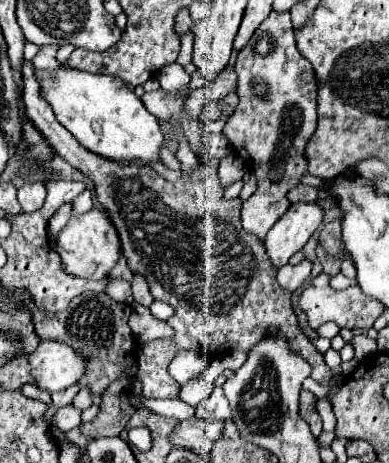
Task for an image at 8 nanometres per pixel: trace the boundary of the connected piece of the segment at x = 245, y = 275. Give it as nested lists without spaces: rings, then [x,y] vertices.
[[[28,60],[22,62],[22,102],[24,102],[26,118],[44,136],[48,146],[52,146],[52,150],[60,158],[64,158],[68,164],[72,164],[82,174],[92,178],[94,188],[96,188],[96,198],[102,204],[102,208],[108,212],[108,218],[120,236],[122,254],[126,256],[130,270],[138,272],[146,278],[154,300],[166,302],[176,310],[174,316],[168,320],[168,324],[174,328],[176,336],[172,340],[154,340],[154,342],[148,342],[138,348],[136,378],[140,380],[142,394],[146,398],[178,398],[180,384],[168,376],[166,368],[180,350],[194,350],[194,352],[206,354],[208,358],[220,358],[232,350],[244,350],[244,352],[252,350],[254,344],[258,344],[270,332],[282,332],[288,338],[290,346],[314,366],[312,378],[324,386],[330,386],[328,380],[332,378],[332,370],[324,364],[322,354],[316,352],[314,344],[302,334],[302,330],[296,322],[292,304],[290,304],[292,292],[284,290],[276,282],[276,268],[270,262],[264,244],[256,236],[248,234],[240,224],[242,202],[238,198],[224,200],[224,190],[220,188],[220,180],[216,176],[216,168],[218,168],[216,160],[208,160],[208,164],[204,168],[196,166],[192,178],[188,178],[188,180],[180,178],[178,182],[172,184],[172,182],[166,182],[150,166],[134,166],[134,164],[120,166],[118,162],[104,160],[102,156],[88,152],[54,118],[50,104],[40,94],[40,84],[34,76],[32,62],[28,62]]]

